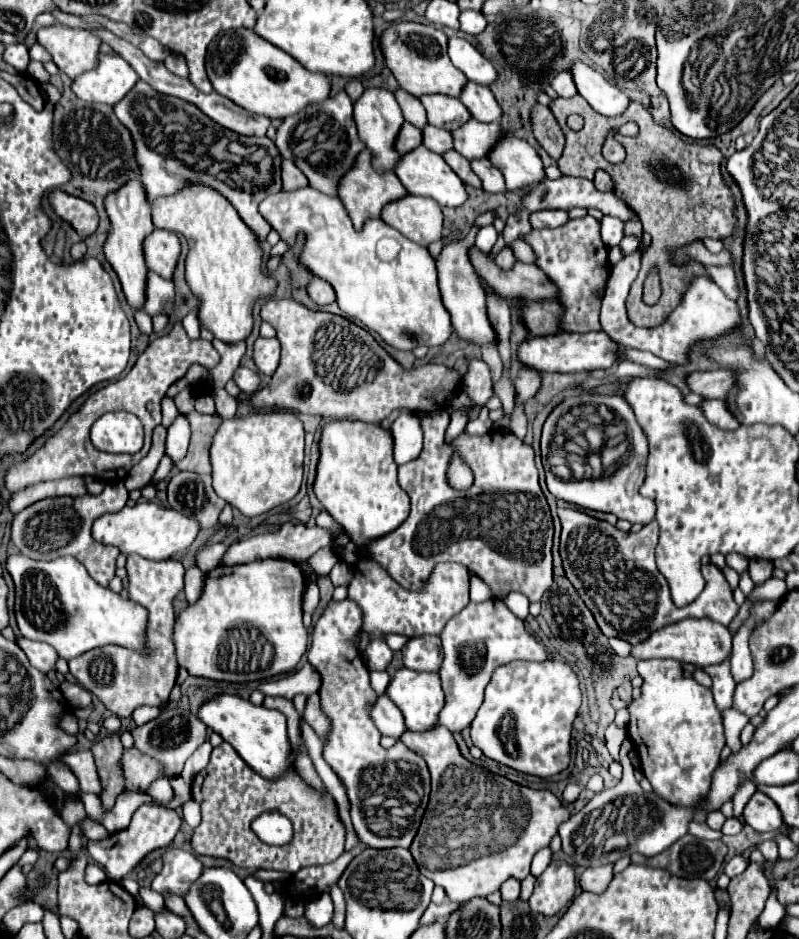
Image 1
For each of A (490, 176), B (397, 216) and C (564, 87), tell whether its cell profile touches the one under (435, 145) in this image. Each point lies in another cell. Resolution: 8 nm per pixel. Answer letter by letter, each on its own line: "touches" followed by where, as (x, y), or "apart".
A: apart
B: apart
C: apart

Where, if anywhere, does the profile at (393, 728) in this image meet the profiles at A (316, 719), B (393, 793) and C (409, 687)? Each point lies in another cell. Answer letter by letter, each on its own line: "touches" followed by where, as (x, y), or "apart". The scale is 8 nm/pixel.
A: apart
B: touches (372, 719)
C: touches (398, 708)

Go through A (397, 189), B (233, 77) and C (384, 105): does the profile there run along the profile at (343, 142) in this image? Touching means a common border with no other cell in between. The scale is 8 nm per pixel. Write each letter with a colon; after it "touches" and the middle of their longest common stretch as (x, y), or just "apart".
A: touches (349, 170)
B: touches (305, 107)
C: touches (356, 126)

